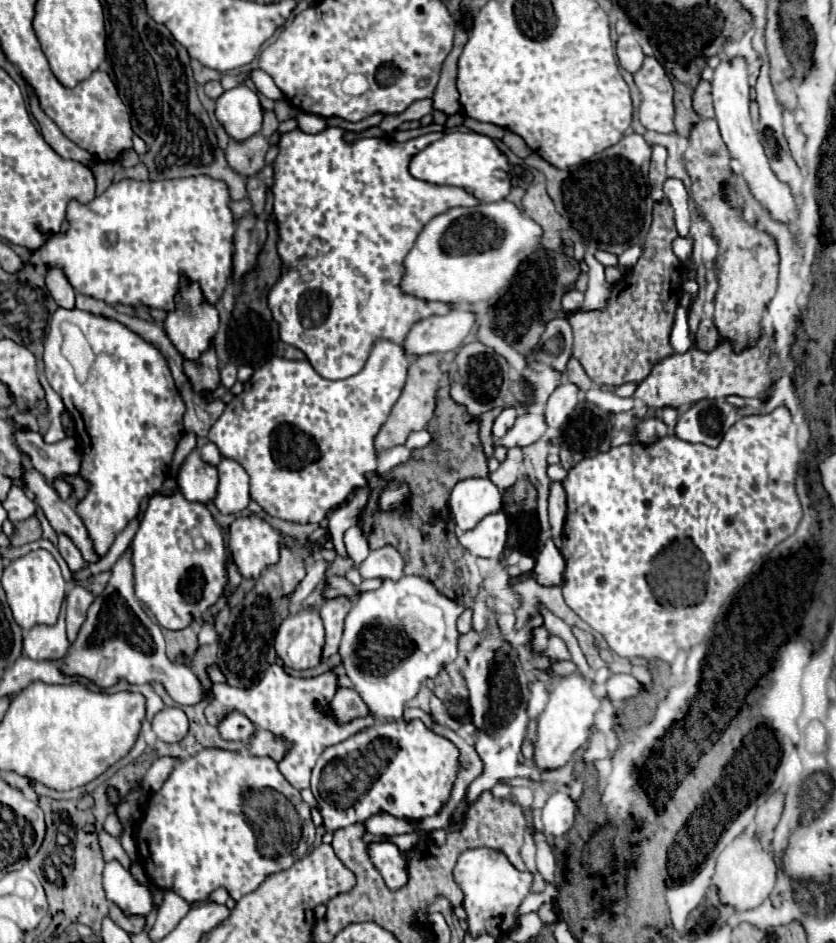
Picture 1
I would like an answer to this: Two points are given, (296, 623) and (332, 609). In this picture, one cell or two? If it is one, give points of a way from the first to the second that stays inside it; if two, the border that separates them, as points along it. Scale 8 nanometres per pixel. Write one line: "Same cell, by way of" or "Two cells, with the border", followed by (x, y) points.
Two cells, with the border (319, 610), (324, 624), (325, 633), (325, 645), (322, 649), (321, 654), (322, 661)

